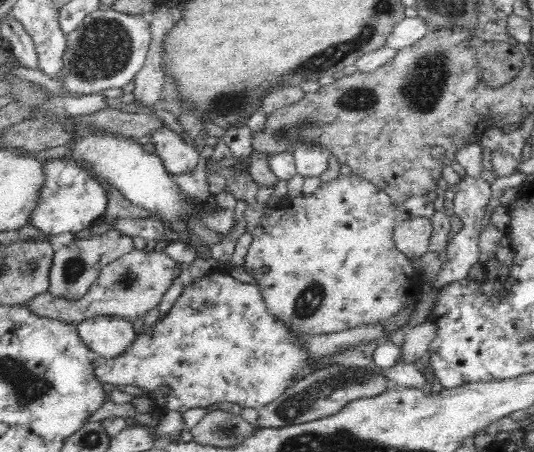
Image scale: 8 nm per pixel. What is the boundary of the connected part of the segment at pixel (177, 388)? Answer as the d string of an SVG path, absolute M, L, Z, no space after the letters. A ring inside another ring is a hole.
M212 272L208 277L203 280L183 288L183 292L175 301L175 305L169 310L167 315L159 316L155 325L153 327L145 327L143 331L138 331L134 345L129 347L129 350L125 354L120 355L115 359L99 358L95 361L95 374L98 375L101 382L109 383L112 385L133 385L139 389L143 389L144 394L148 395L149 398L156 400L157 395L159 395L159 389L161 385L168 387L169 394L167 395L167 409L170 411L180 412L181 414L189 409L195 409L196 407L209 407L210 405L215 405L215 403L236 403L240 405L243 409L249 409L249 407L258 410L265 405L275 401L280 395L293 383L294 379L297 381L303 376L309 374L306 370L301 372L304 365L306 364L306 349L299 347L296 343L296 339L293 338L291 332L283 326L283 323L273 319L273 315L267 314L265 311L265 303L263 297L261 296L259 286L251 285L251 283L241 283L237 281L235 277L231 275L225 275L224 273ZM193 303L203 303L203 311L209 311L209 313L189 313L193 309Z

